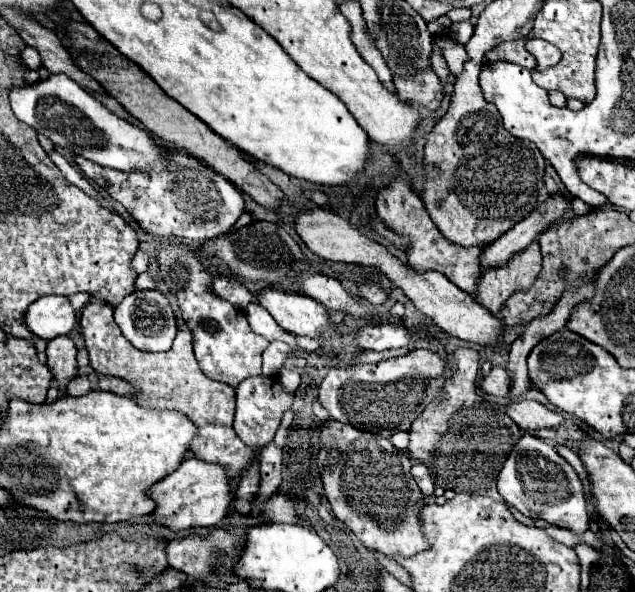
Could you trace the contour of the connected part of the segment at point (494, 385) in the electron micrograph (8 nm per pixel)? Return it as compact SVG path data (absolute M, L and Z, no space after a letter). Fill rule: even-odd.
M494 368L488 376L480 378L480 390L484 390L490 396L506 398L510 392L510 376L506 368Z

